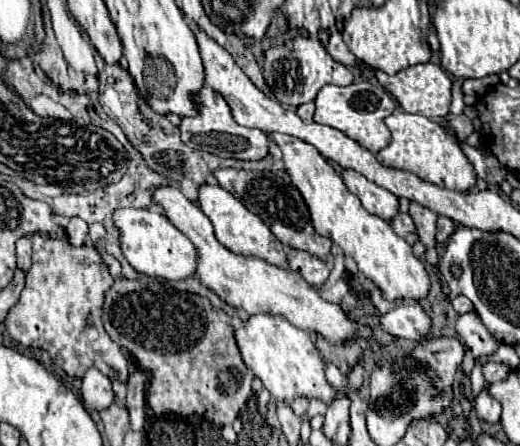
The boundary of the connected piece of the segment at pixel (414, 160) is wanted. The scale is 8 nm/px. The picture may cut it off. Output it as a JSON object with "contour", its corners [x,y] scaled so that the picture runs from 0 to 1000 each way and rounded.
{"contour":[[[754,253],[738,267],[746,280],[754,312],[746,330],[723,343],[723,357],[758,379],[777,379],[800,388],[808,401],[846,415],[854,424],[869,428],[904,428],[915,415],[915,383],[885,325],[858,303],[858,294],[846,285],[846,276],[827,271],[815,258],[792,258],[792,253]]]}

